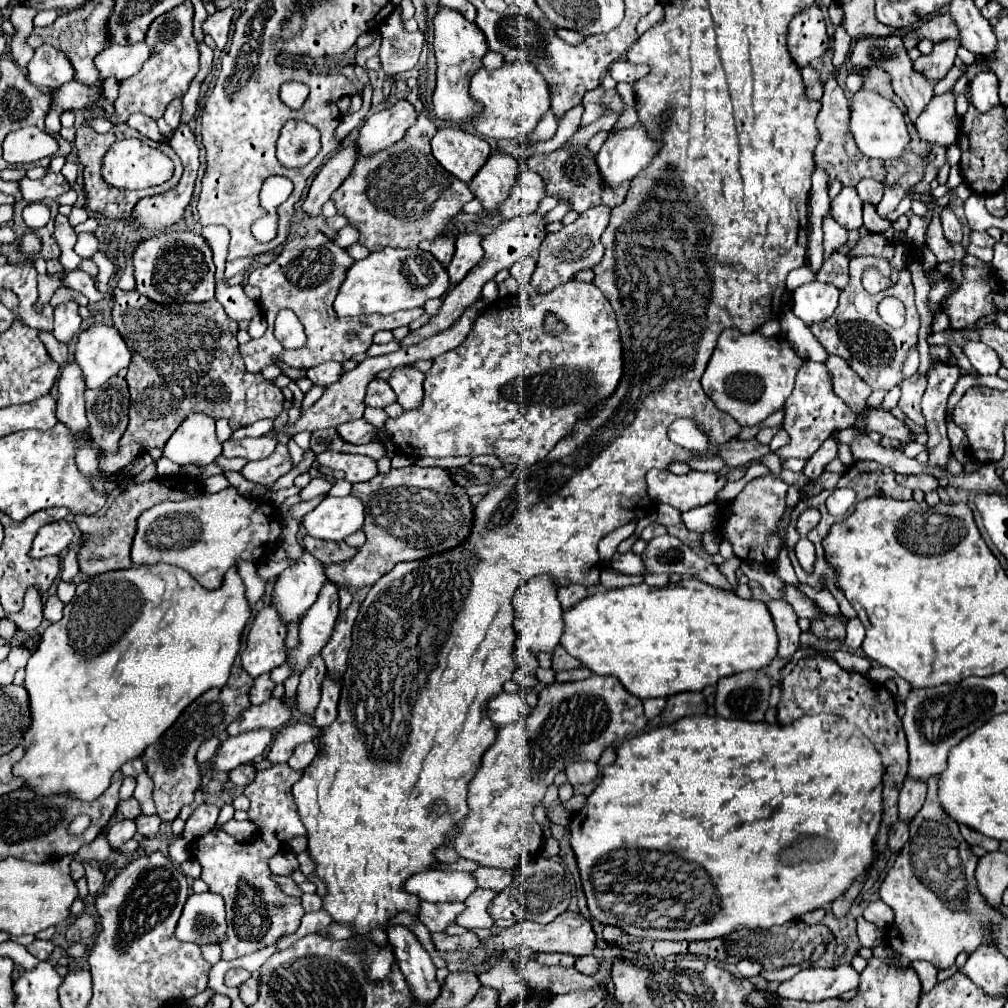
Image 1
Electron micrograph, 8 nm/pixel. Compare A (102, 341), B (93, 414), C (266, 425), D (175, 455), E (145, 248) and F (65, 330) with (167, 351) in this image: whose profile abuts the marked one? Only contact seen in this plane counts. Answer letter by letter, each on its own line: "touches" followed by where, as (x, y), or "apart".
A: touches (125, 344)
B: touches (128, 410)
C: touches (253, 423)
D: touches (184, 419)
E: touches (168, 303)
F: apart

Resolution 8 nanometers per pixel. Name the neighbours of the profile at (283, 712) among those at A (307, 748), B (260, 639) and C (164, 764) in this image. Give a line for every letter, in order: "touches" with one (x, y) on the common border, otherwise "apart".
A: apart
B: apart
C: touches (235, 719)

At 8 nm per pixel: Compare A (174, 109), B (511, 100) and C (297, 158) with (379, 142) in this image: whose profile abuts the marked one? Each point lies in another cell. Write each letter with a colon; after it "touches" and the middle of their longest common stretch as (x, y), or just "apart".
A: apart
B: apart
C: apart

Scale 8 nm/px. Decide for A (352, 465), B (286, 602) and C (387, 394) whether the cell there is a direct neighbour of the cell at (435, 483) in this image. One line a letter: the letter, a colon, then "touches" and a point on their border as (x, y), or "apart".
A: touches (365, 481)
B: touches (323, 571)
C: apart

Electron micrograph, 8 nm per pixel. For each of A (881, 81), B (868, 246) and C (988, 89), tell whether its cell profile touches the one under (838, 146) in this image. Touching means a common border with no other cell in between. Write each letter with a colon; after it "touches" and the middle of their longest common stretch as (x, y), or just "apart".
A: apart
B: apart
C: apart

